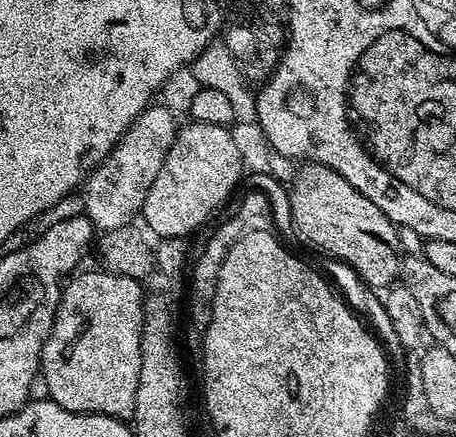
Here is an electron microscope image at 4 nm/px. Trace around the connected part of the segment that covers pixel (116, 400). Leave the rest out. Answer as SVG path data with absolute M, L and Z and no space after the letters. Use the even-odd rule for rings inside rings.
M78 271L61 289L53 329L41 351L39 372L47 380L49 399L59 406L72 412L114 416L116 420L128 421L135 410L135 390L139 390L141 332L147 303L146 297L141 297L143 284L114 272L85 271Z

